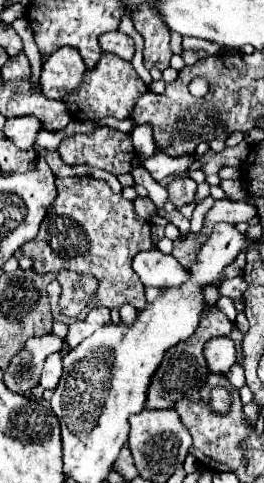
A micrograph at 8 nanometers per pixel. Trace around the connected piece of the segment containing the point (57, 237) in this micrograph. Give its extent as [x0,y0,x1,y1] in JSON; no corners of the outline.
[21,177,155,311]

